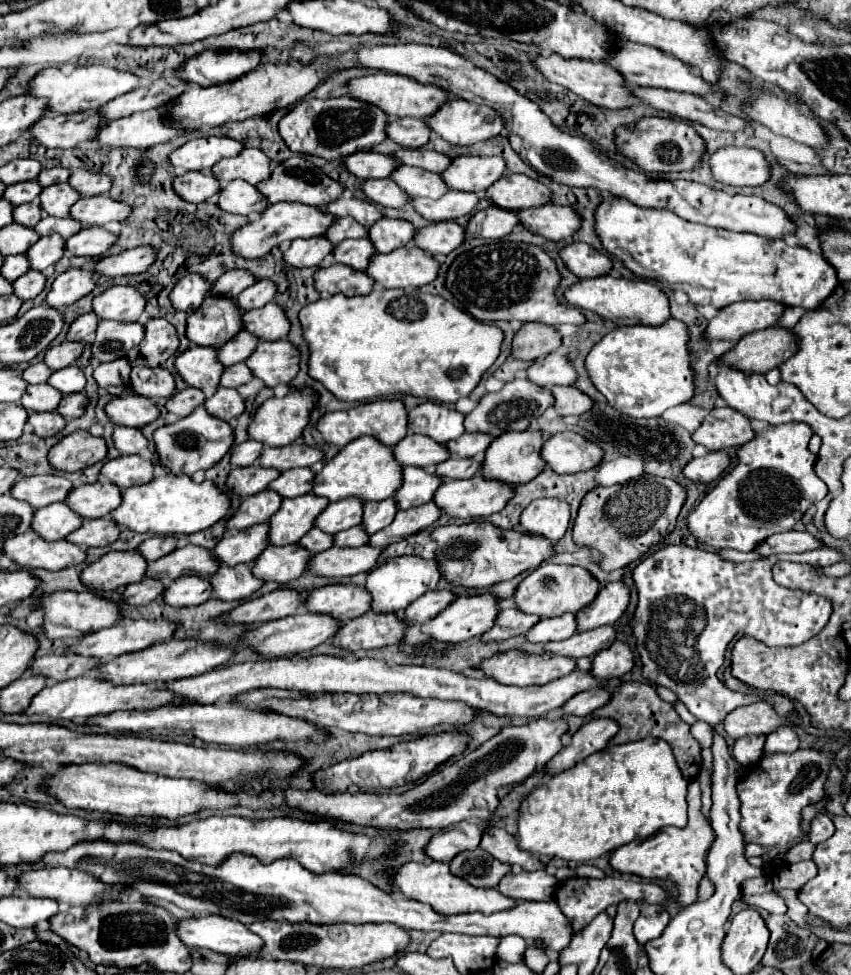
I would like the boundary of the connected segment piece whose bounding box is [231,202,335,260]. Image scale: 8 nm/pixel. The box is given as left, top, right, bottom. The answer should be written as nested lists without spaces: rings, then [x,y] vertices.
[[[271,204],[259,220],[255,222],[247,222],[245,226],[237,228],[231,236],[231,246],[233,246],[233,254],[241,256],[245,260],[255,260],[265,256],[267,252],[271,252],[273,248],[281,246],[283,242],[291,242],[295,238],[313,238],[313,236],[321,236],[325,234],[325,228],[329,228],[329,224],[333,222],[333,216],[325,216],[319,208],[309,208],[305,204]]]

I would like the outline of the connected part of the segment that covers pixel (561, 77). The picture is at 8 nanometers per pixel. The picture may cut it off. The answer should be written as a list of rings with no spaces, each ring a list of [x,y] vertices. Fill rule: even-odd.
[[[537,54],[533,60],[531,60],[531,66],[541,72],[549,82],[553,84],[559,84],[563,88],[569,88],[571,92],[575,92],[577,96],[585,98],[587,102],[591,104],[597,104],[601,108],[609,108],[609,110],[617,110],[617,108],[625,108],[629,106],[629,100],[633,98],[625,78],[615,70],[615,68],[609,68],[609,64],[597,60],[579,60],[579,58],[561,58],[557,54],[551,54],[551,56],[541,56]]]

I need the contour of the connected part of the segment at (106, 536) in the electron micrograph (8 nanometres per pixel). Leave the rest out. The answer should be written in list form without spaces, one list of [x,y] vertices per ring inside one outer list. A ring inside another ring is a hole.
[[[109,516],[105,518],[95,518],[95,520],[85,520],[77,530],[73,530],[67,540],[77,544],[77,546],[109,546],[117,540],[119,536],[117,524]]]

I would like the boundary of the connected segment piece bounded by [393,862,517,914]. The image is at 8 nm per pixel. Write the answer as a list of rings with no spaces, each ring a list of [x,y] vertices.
[[[409,862],[405,866],[401,866],[399,870],[395,870],[395,886],[409,898],[421,900],[425,904],[431,904],[433,908],[437,908],[437,912],[441,914],[461,914],[461,912],[499,912],[505,908],[513,908],[517,902],[501,896],[501,892],[493,890],[493,888],[473,888],[471,884],[467,884],[465,880],[453,876],[449,872],[449,866],[445,862],[429,862],[429,864],[415,864]]]

